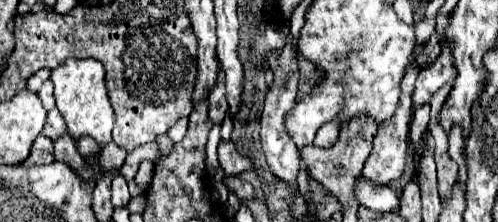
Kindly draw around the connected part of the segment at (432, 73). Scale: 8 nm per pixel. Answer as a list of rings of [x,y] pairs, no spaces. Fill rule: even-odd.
[[[442,44],[442,52],[440,56],[422,66],[416,86],[414,86],[414,94],[412,94],[412,108],[420,108],[424,104],[430,104],[430,98],[450,80],[454,80],[458,74],[456,66],[454,66],[454,58],[452,58],[452,50],[448,44]]]

